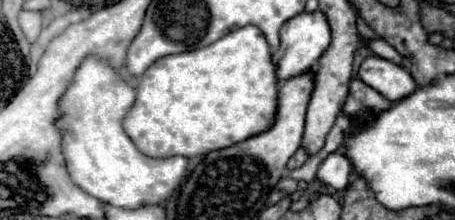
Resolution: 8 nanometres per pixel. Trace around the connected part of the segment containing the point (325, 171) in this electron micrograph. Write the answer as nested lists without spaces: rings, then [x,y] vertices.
[[[332,153],[322,161],[316,177],[322,183],[332,185],[334,189],[342,191],[350,183],[350,173],[352,173],[352,163],[348,161],[348,157],[342,155],[342,153]]]

